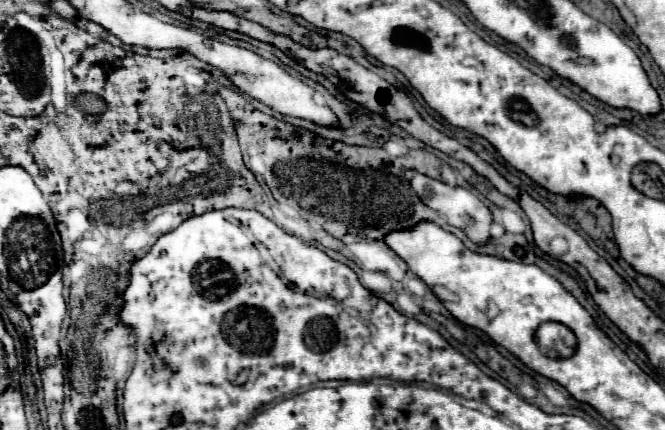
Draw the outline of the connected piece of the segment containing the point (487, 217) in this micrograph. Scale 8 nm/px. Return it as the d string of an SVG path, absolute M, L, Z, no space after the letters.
M414 169L412 171L406 171L406 179L414 187L414 191L422 199L422 203L428 205L430 209L438 211L438 213L444 213L448 217L448 223L450 225L460 227L472 241L474 239L486 239L488 241L488 237L490 237L490 225L492 225L492 215L490 215L488 207L474 193L470 193L464 187L446 185L446 183L442 183L438 179L432 179L428 175L422 175L422 173L414 171Z

